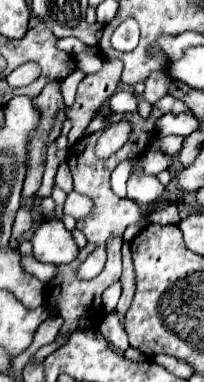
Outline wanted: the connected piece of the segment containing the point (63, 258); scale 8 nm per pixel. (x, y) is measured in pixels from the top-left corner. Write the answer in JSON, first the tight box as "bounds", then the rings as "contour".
{"bounds":[34,220,78,264],"contour":[[[48,220],[44,222],[34,238],[34,258],[38,262],[50,262],[50,264],[68,264],[78,256],[78,246],[72,238],[72,232],[64,228],[60,220]]]}

